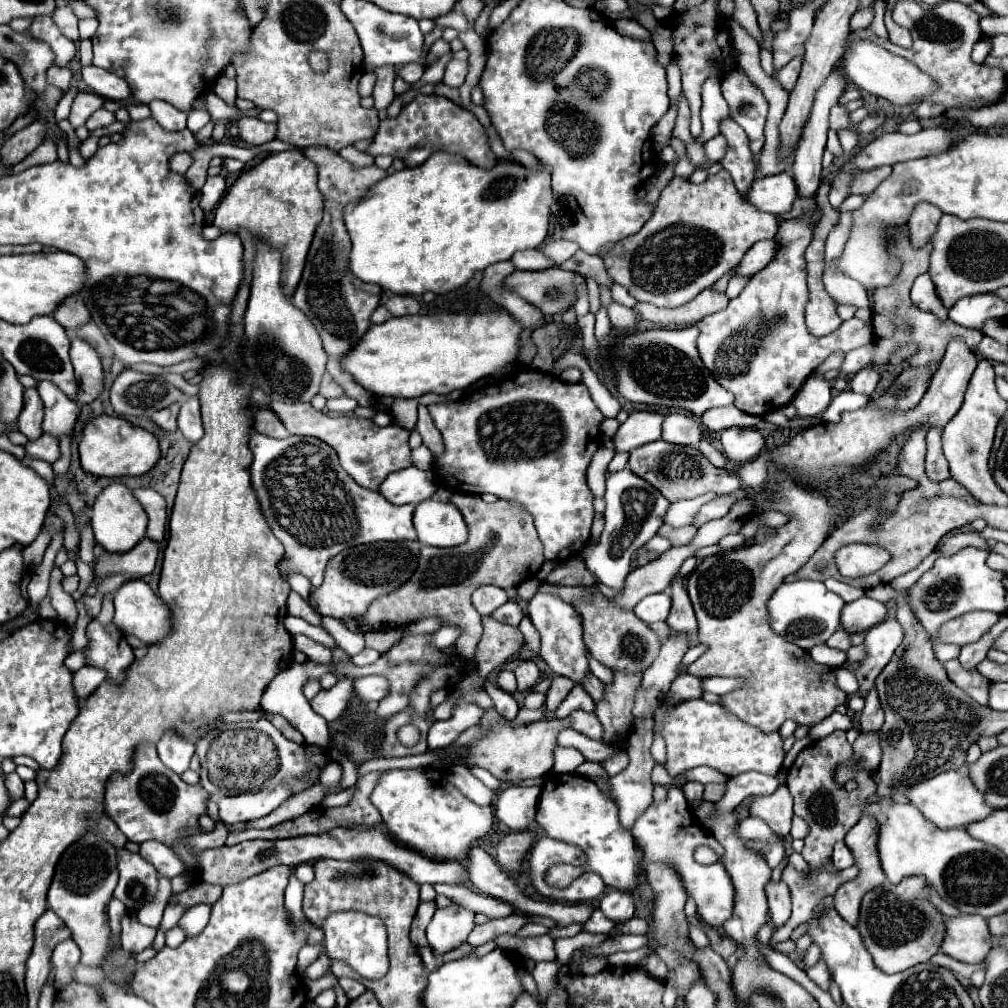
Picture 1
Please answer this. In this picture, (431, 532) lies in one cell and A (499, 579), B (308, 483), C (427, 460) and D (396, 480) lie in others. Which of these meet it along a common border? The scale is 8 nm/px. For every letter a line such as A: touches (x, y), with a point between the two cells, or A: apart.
A: touches (463, 520)
B: touches (413, 523)
C: apart
D: touches (425, 499)

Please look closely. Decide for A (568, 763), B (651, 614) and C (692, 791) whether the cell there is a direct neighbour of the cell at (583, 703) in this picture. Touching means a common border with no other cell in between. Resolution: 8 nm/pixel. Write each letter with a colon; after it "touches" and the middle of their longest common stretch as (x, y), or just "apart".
A: apart
B: apart
C: apart

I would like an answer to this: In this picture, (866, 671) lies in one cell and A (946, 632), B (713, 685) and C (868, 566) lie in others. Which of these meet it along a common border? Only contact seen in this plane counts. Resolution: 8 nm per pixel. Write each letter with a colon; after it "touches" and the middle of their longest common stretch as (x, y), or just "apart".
A: apart
B: apart
C: apart

